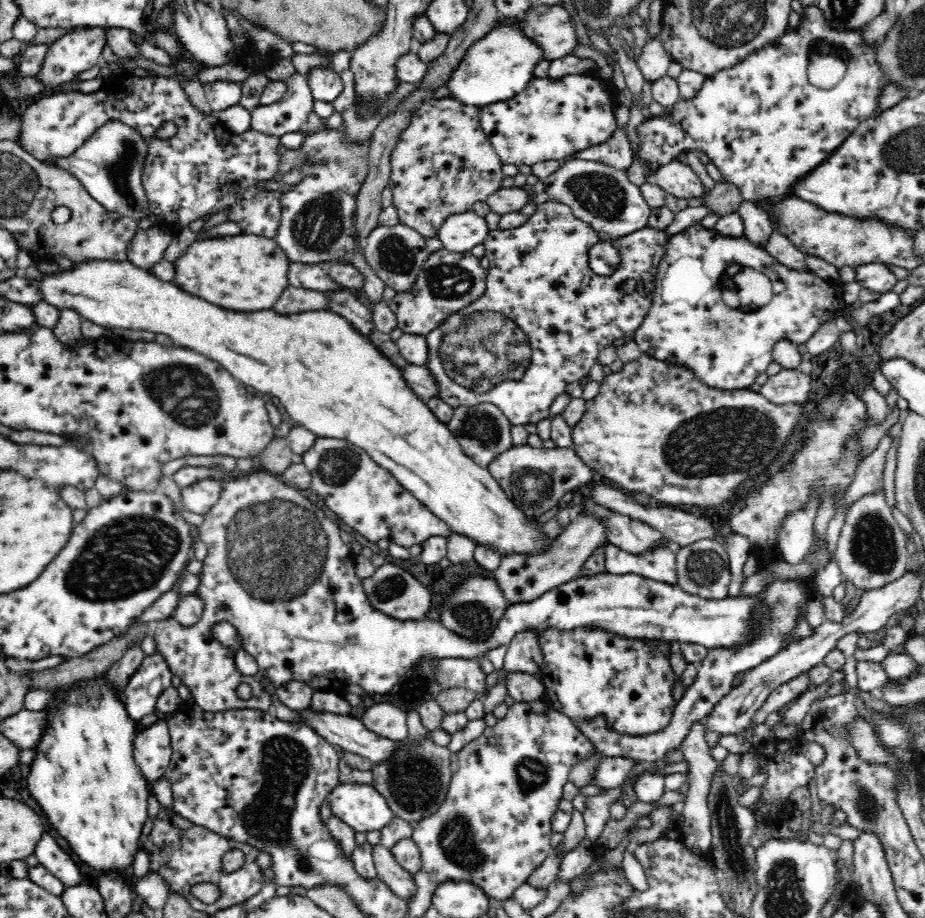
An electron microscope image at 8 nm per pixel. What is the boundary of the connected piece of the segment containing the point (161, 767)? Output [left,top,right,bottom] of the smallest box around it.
[133,716,171,786]

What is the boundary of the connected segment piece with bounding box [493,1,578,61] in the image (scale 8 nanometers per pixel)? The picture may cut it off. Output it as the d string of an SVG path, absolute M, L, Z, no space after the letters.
M536 2L530 4L521 15L518 16L503 16L496 20L496 29L500 22L506 24L506 27L512 27L512 29L518 29L526 39L530 39L538 49L540 49L541 58L543 60L551 61L561 56L568 55L572 49L578 45L575 38L576 28L575 25L570 22L570 16L562 9L560 5L554 4L542 4L542 2Z

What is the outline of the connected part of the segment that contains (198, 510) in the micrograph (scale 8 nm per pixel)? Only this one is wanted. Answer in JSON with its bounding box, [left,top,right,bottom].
[181,479,221,516]

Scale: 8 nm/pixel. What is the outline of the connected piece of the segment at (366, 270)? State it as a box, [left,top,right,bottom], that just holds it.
[274,120,396,334]

